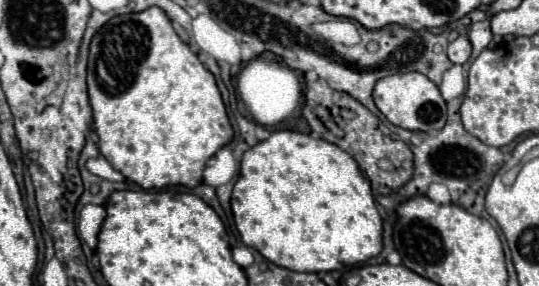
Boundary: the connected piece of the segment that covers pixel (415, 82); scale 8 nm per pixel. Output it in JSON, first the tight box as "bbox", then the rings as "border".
{"bbox":[374,72,448,132],"border":[[[406,72],[406,74],[394,74],[388,78],[382,78],[376,82],[374,88],[374,102],[378,110],[394,124],[404,130],[414,132],[430,132],[430,130],[442,130],[448,118],[446,112],[446,100],[442,98],[438,86],[426,78],[420,72]]]}

